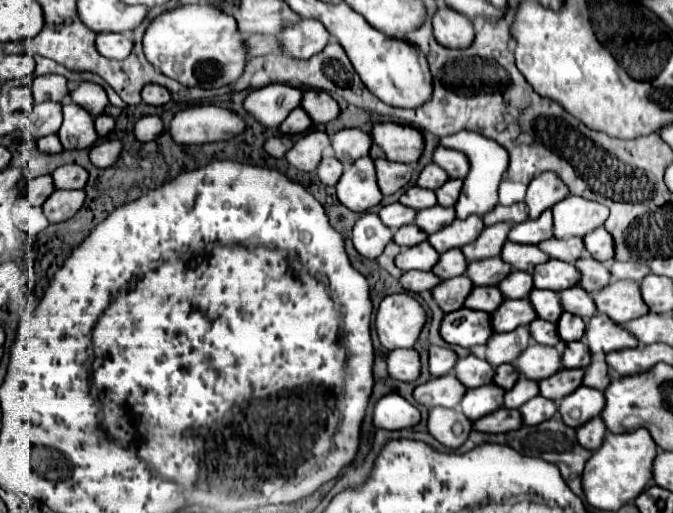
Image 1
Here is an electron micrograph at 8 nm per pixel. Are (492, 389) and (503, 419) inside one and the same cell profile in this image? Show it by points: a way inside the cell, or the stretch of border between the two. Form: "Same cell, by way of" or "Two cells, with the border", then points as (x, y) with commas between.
Two cells, with the border (473, 423), (480, 420), (480, 418), (483, 418), (484, 416), (491, 414), (492, 412), (498, 411), (498, 408), (504, 407)

